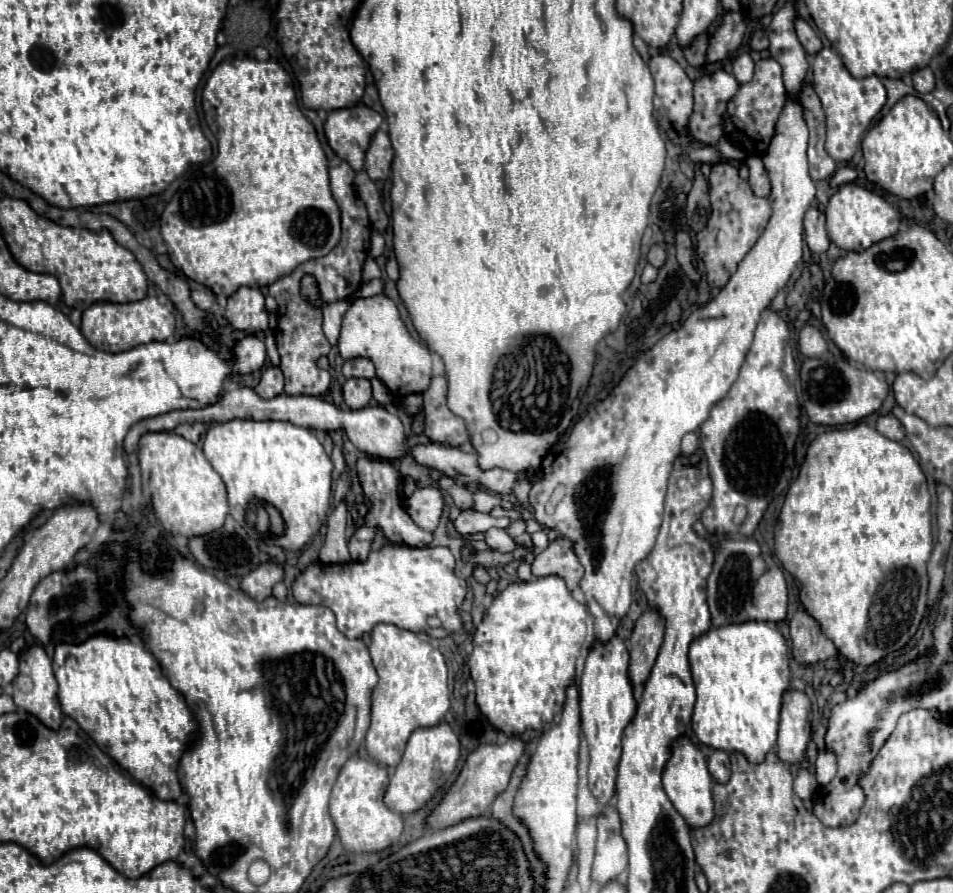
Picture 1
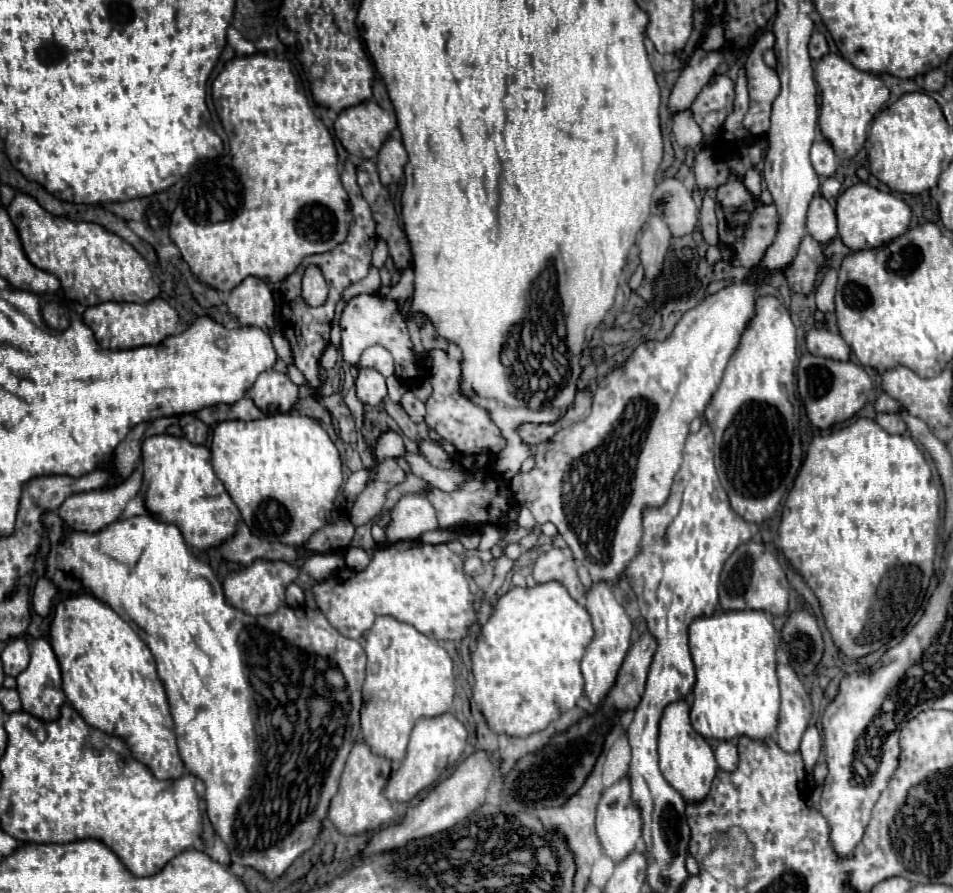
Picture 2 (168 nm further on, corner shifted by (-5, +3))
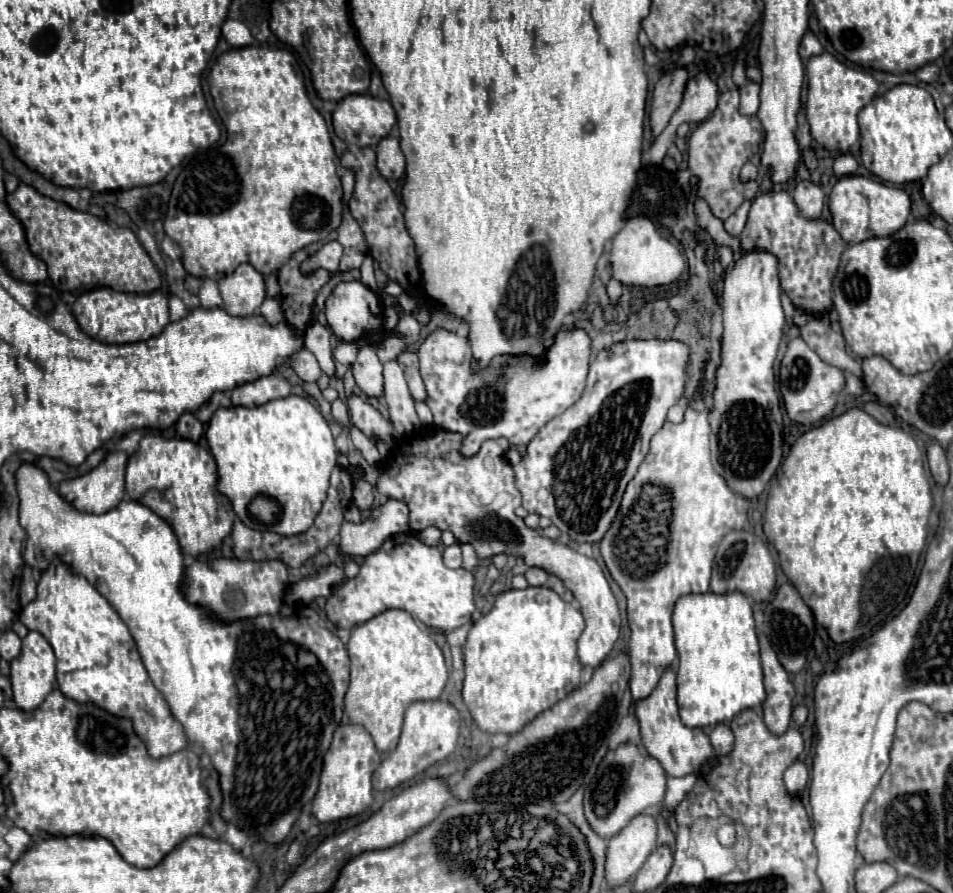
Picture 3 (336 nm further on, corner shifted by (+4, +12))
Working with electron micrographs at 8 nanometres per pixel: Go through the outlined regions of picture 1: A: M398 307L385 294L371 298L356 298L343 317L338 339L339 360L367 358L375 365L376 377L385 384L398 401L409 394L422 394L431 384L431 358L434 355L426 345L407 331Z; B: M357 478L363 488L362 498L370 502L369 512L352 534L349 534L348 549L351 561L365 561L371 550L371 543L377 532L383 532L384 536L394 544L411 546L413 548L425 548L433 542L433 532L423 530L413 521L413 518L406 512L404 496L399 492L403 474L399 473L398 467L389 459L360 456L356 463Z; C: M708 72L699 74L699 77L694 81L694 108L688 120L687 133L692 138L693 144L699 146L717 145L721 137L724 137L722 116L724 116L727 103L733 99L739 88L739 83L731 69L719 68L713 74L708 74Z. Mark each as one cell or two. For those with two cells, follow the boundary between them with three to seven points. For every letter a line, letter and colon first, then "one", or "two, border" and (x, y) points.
A: one
B: one
C: one

